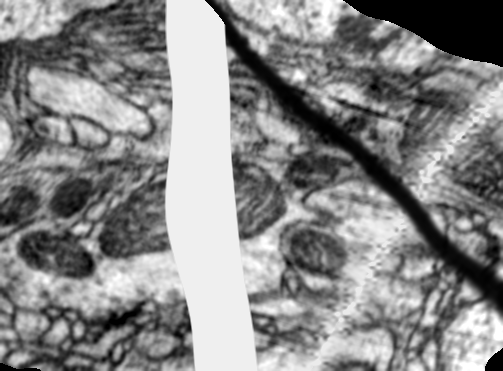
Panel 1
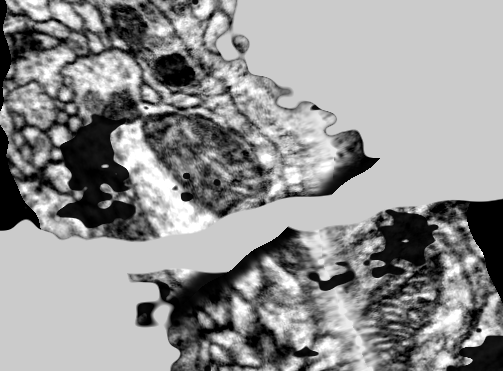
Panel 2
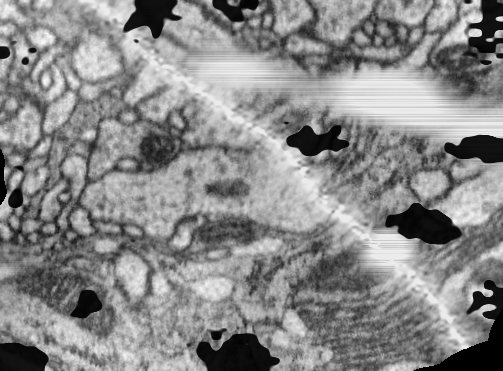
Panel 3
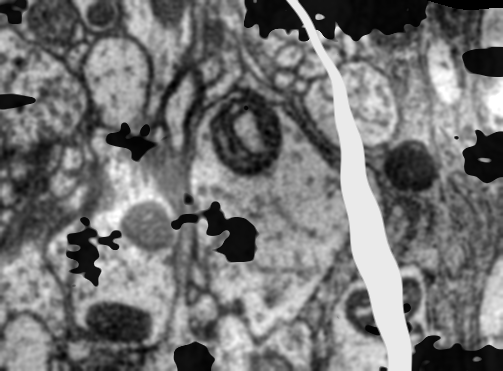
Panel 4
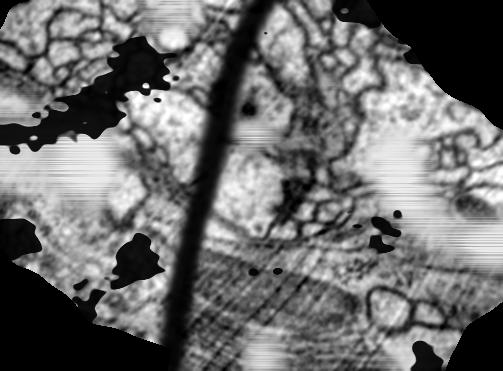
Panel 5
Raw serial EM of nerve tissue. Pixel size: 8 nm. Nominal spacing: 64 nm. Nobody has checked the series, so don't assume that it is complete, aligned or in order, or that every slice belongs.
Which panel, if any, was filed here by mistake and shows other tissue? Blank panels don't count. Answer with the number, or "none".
4

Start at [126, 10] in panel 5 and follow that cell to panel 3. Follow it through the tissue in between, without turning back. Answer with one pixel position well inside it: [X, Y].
[22, 132]

